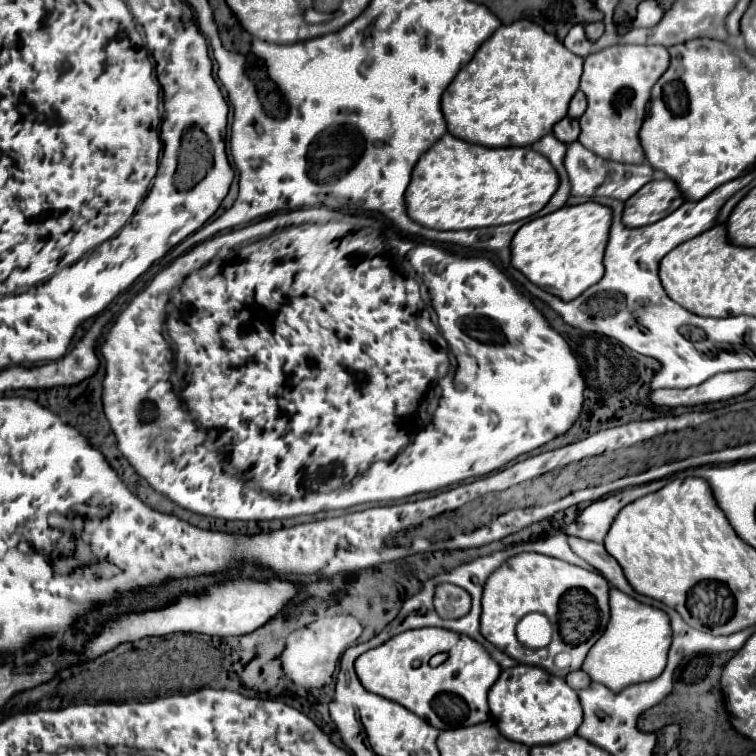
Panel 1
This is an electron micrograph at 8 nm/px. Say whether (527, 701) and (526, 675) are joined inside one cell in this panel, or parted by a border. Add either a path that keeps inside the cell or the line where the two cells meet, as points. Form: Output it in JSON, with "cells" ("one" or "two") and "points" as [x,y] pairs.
{"cells":"one","points":[[529,689]]}

